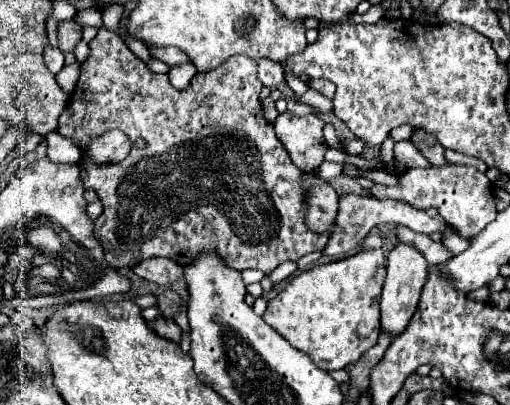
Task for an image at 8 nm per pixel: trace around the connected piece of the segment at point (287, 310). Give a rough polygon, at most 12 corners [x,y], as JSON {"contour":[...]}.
{"contour":[[382,250],[318,264],[262,318],[320,370],[378,342]]}

